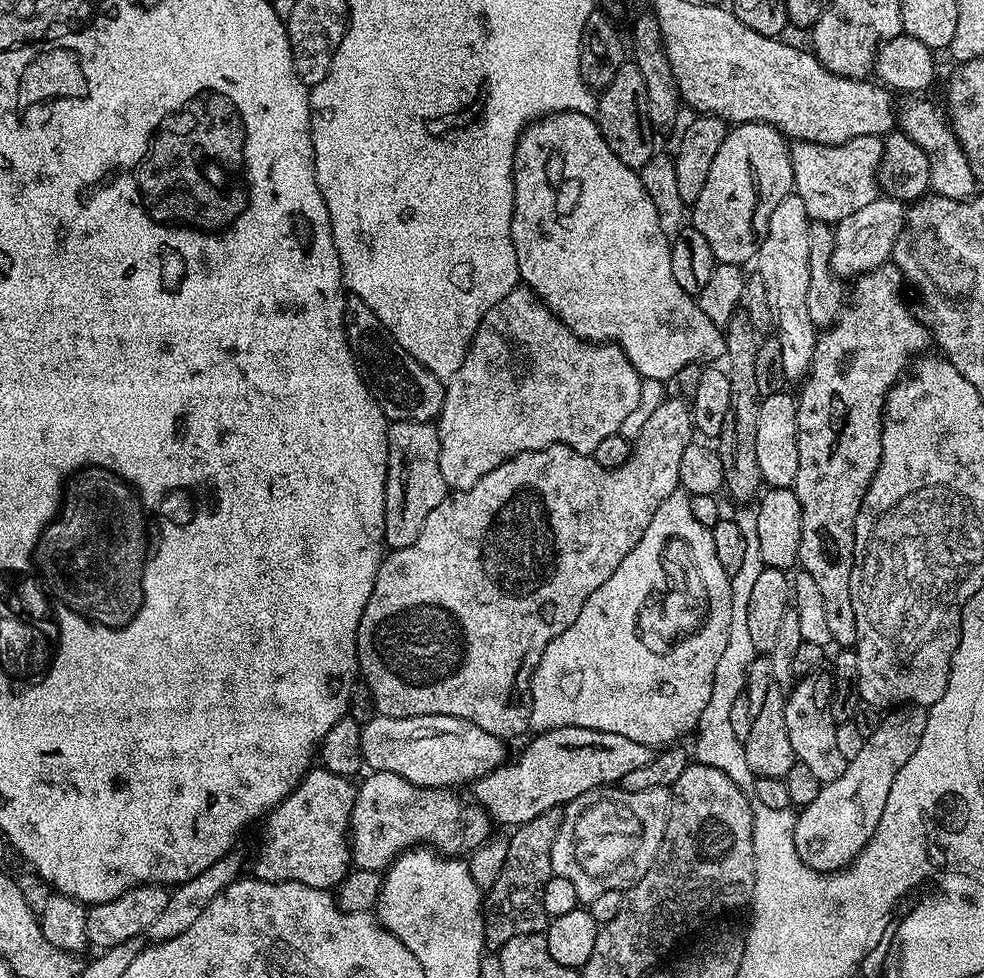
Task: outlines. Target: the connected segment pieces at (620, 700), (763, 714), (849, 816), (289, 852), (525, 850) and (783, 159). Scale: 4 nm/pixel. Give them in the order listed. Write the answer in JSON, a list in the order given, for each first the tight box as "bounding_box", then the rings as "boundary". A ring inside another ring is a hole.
[{"bounding_box":[530,490,732,750],"boundary":[[[678,490],[670,494],[658,506],[654,518],[650,518],[650,526],[642,534],[638,546],[622,558],[618,570],[586,598],[582,610],[578,610],[578,618],[562,630],[546,646],[542,658],[532,675],[530,691],[532,694],[532,722],[531,727],[537,733],[549,732],[551,728],[565,728],[566,726],[578,726],[579,728],[589,728],[590,730],[602,730],[603,732],[613,732],[622,734],[625,738],[630,738],[634,742],[648,744],[653,750],[661,746],[672,746],[677,743],[679,736],[684,736],[696,732],[698,718],[702,718],[702,710],[706,707],[706,702],[710,702],[710,690],[714,682],[714,666],[718,666],[718,658],[722,658],[722,650],[726,650],[726,634],[730,630],[730,598],[732,597],[732,581],[722,570],[722,562],[718,562],[718,554],[714,554],[714,538],[711,528],[702,526],[702,522],[694,519],[693,512],[690,511],[690,496],[683,490]]]},{"bounding_box":[744,655,798,778],"boundary":[[[757,655],[755,662],[748,666],[746,695],[753,722],[750,723],[750,736],[744,741],[744,763],[753,777],[783,778],[798,761],[794,746],[790,746],[790,734],[786,734],[786,692],[778,678],[774,678],[774,670],[770,667],[767,655]]]},{"bounding_box":[790,704,928,872],"boundary":[[[919,704],[897,706],[887,714],[881,715],[878,730],[865,735],[861,752],[848,761],[846,770],[842,770],[842,778],[834,778],[834,782],[823,785],[818,798],[799,809],[796,824],[790,830],[790,835],[794,838],[794,846],[802,863],[810,866],[815,872],[839,872],[841,868],[848,867],[857,854],[868,845],[870,838],[878,830],[882,810],[886,810],[886,802],[890,798],[890,786],[894,786],[898,770],[902,770],[906,762],[910,762],[910,754],[914,754],[914,750],[918,750],[918,742],[922,742],[927,717],[928,708]]]},{"bounding_box":[255,766,357,889],"boundary":[[[322,766],[309,768],[300,785],[268,813],[264,845],[256,860],[255,879],[266,882],[302,882],[335,889],[350,871],[350,825],[357,785],[349,777],[330,774]]]},{"bounding_box":[483,808,563,950],"boundary":[[[560,808],[546,810],[546,814],[538,814],[538,818],[530,818],[530,822],[519,825],[516,833],[508,836],[506,863],[502,866],[502,874],[494,882],[492,888],[487,889],[486,899],[483,901],[484,910],[484,943],[489,949],[498,950],[510,938],[518,938],[518,934],[534,934],[544,932],[550,923],[550,917],[542,906],[542,890],[546,882],[553,876],[552,847],[554,838],[558,834],[558,826],[562,826],[563,811]]]},{"bounding_box":[690,124,794,266],"boundary":[[[738,124],[729,127],[725,140],[722,146],[718,146],[718,154],[714,154],[714,163],[710,166],[710,174],[706,178],[706,183],[702,186],[702,194],[698,194],[695,204],[691,205],[690,212],[692,212],[692,220],[690,220],[691,227],[698,230],[698,234],[702,234],[702,238],[706,238],[706,242],[710,242],[710,250],[714,250],[714,258],[717,262],[722,264],[739,264],[741,266],[755,261],[758,251],[758,241],[761,239],[761,230],[768,227],[768,216],[774,210],[774,206],[778,206],[780,197],[782,195],[779,188],[789,187],[794,185],[794,170],[792,169],[792,149],[789,141],[786,139],[780,129],[775,128],[773,124]]]}]

